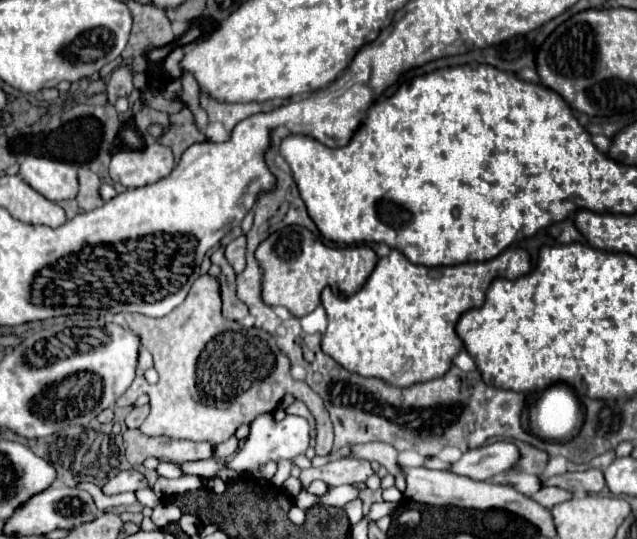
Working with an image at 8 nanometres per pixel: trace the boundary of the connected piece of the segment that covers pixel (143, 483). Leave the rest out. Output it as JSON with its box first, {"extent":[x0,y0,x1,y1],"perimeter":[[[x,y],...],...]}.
{"extent":[102,469,148,495],"perimeter":[[[130,469],[130,471],[120,471],[116,477],[112,477],[102,491],[106,495],[116,495],[116,493],[124,493],[124,491],[138,491],[138,489],[148,489],[148,479],[144,473]]]}

